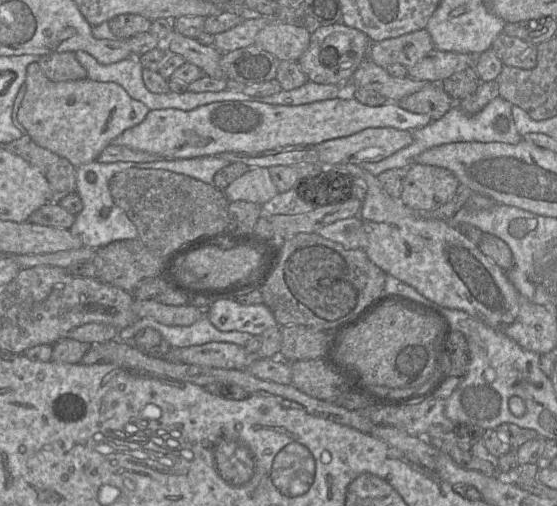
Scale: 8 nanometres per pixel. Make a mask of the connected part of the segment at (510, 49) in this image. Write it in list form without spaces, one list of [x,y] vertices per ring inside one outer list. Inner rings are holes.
[[[500,33],[493,41],[492,50],[505,66],[525,70],[532,69],[537,63],[537,45],[517,37]]]

